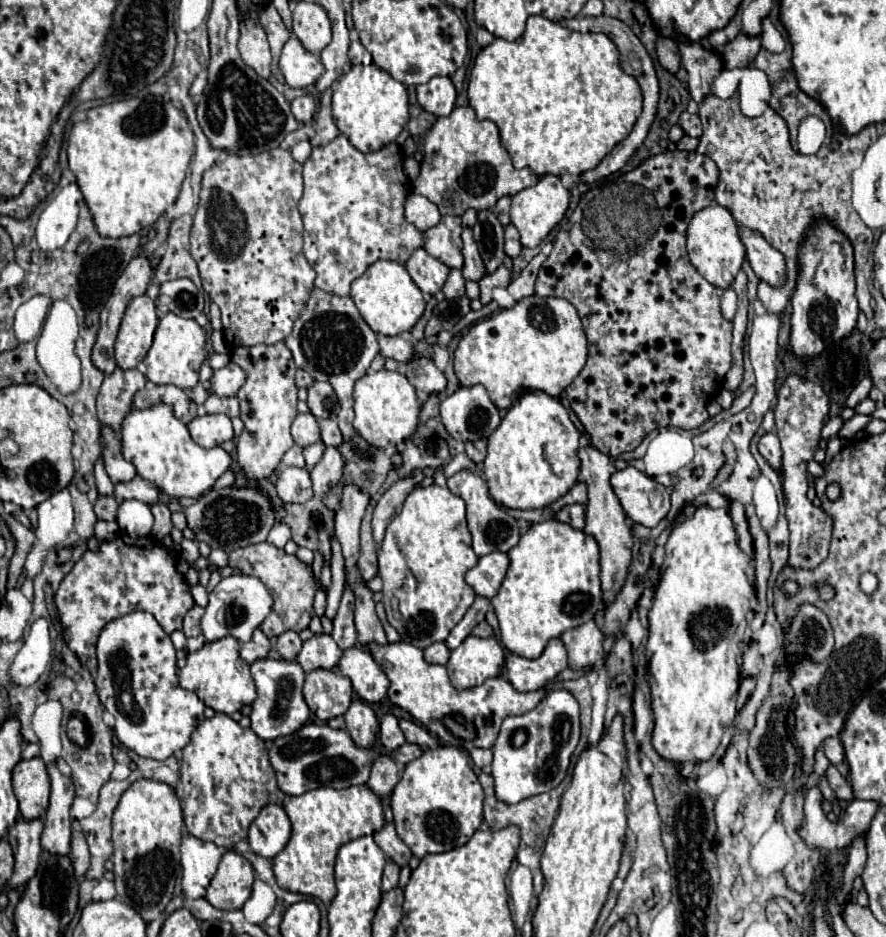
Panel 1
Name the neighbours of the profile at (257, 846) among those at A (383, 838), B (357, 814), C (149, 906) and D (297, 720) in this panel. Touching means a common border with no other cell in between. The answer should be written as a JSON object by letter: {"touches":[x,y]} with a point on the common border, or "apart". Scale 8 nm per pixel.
{"A":"apart","B":{"touches":[290,832]},"C":"apart","D":"apart"}

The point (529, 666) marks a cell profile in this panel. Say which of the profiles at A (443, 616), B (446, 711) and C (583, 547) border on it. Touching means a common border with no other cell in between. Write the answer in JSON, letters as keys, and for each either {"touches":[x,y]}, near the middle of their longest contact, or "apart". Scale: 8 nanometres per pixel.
{"A":"apart","B":{"touches":[524,691]},"C":{"touches":[536,656]}}

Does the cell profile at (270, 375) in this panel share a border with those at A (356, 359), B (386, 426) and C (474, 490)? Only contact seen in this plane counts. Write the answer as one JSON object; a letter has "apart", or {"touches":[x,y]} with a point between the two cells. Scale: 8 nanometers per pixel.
{"A":{"touches":[291,353]},"B":"apart","C":"apart"}

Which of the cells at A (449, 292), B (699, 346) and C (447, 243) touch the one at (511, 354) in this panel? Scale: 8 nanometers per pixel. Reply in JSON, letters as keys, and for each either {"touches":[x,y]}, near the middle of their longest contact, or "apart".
{"A":"apart","B":{"touches":[582,327]},"C":"apart"}

